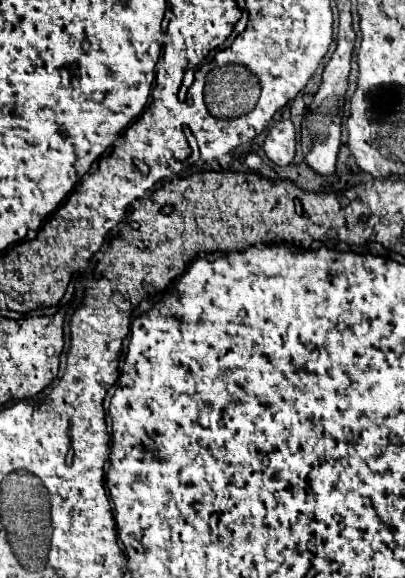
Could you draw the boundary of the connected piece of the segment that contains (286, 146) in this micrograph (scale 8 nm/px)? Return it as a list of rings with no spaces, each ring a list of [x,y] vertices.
[[[283,120],[271,126],[265,138],[265,154],[277,166],[287,166],[295,156],[295,128],[291,120]]]

